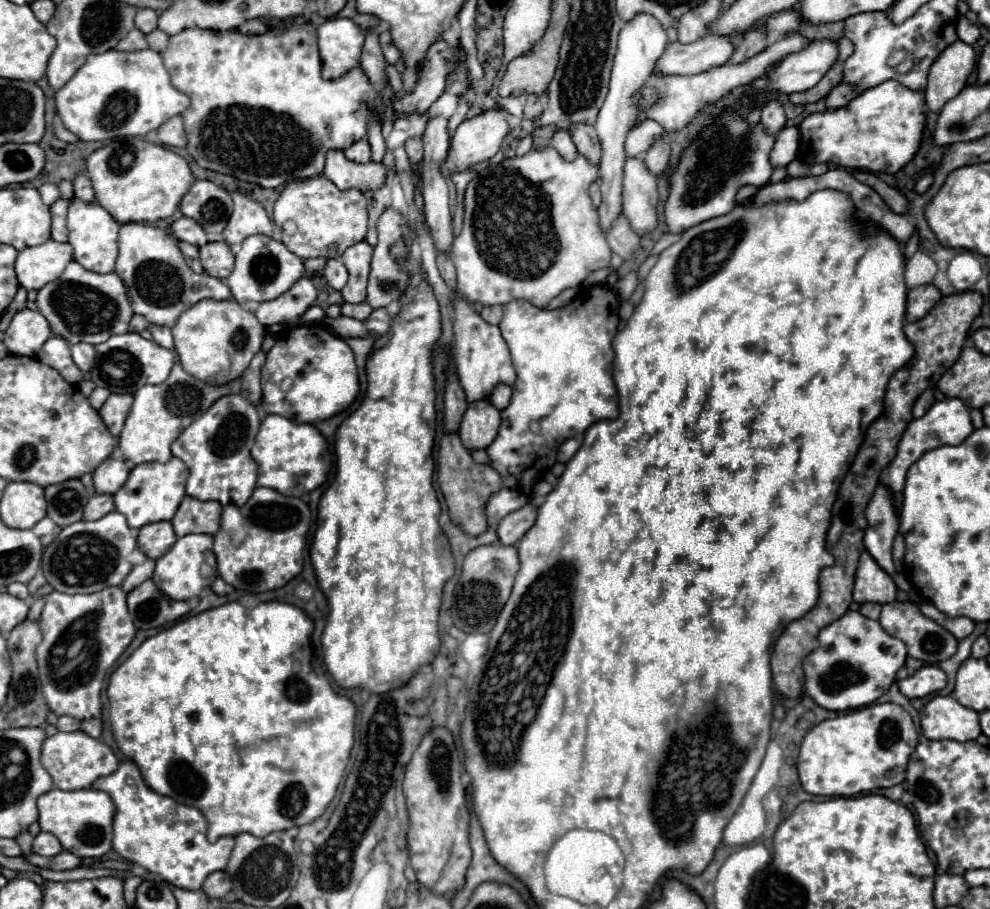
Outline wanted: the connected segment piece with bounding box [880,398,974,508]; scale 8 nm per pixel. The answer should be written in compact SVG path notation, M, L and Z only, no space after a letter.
M950 398L950 400L940 400L940 402L934 402L932 408L922 416L922 418L916 418L908 424L906 432L902 434L900 442L898 442L898 454L896 458L882 470L880 474L880 482L886 484L890 490L892 490L892 496L894 496L894 504L896 508L900 508L902 504L902 488L904 488L904 480L906 480L906 472L908 468L928 450L932 448L938 448L938 446L956 446L960 444L970 432L972 432L972 420L970 420L970 412L968 408L964 406L964 402L960 398Z

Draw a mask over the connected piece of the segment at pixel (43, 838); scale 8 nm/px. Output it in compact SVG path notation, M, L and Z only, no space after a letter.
M40 832L32 842L32 852L40 856L56 856L58 852L62 852L62 844L54 834Z

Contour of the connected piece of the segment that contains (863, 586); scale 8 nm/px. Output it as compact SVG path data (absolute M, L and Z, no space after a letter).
M864 550L860 554L860 566L856 570L854 602L858 602L858 604L864 604L864 602L888 604L892 600L896 600L894 580Z

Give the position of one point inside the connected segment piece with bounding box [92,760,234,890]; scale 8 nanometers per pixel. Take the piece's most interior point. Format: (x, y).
(162, 835)

